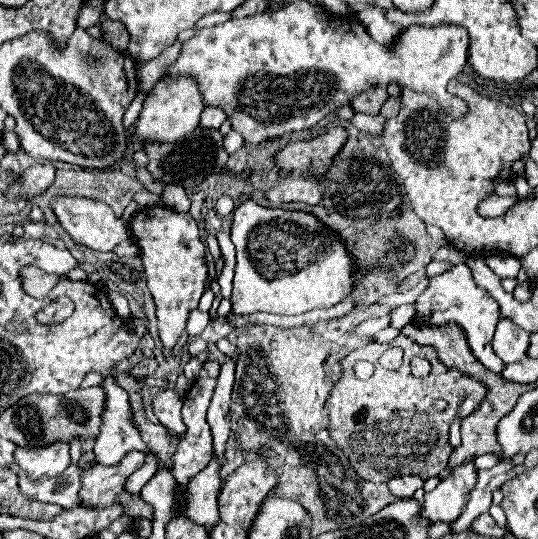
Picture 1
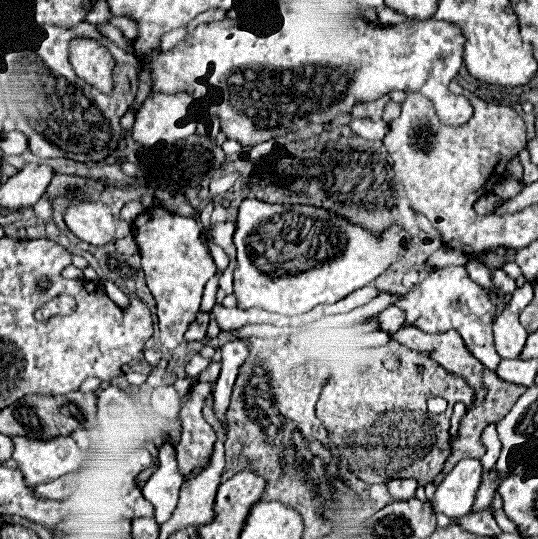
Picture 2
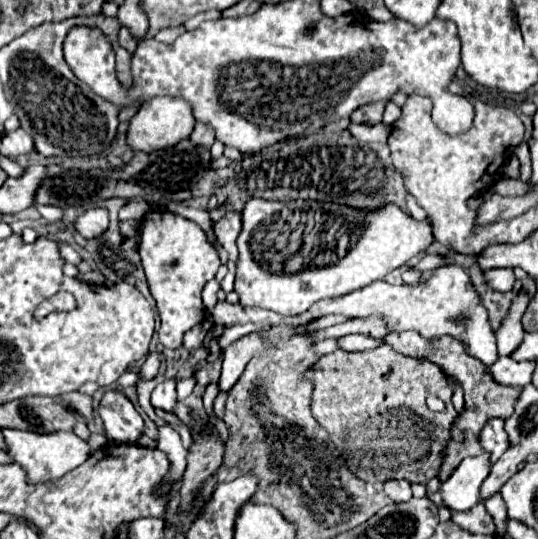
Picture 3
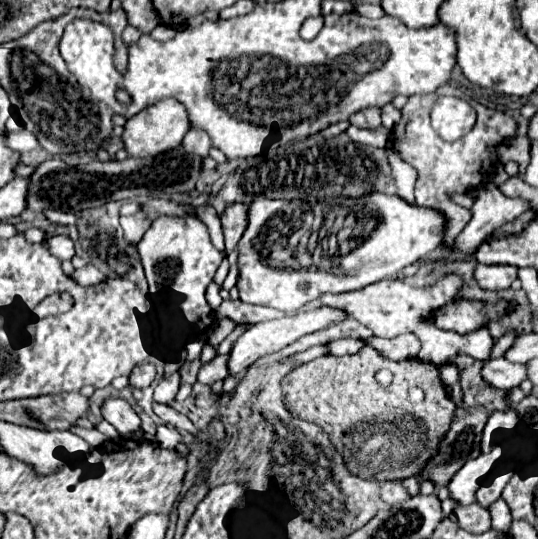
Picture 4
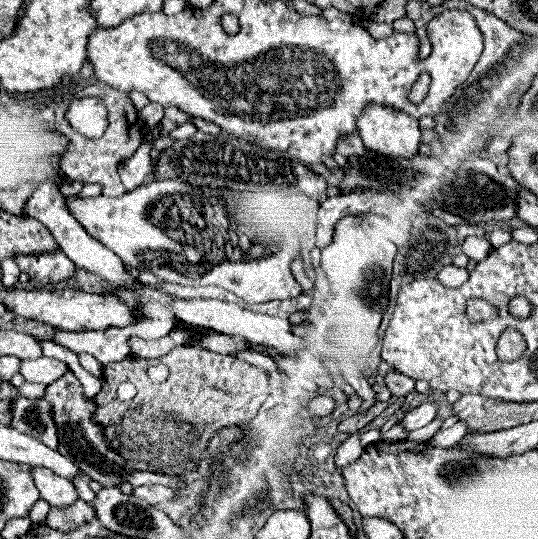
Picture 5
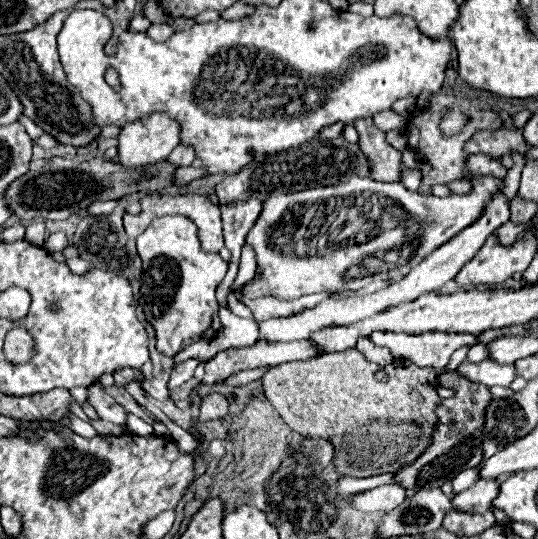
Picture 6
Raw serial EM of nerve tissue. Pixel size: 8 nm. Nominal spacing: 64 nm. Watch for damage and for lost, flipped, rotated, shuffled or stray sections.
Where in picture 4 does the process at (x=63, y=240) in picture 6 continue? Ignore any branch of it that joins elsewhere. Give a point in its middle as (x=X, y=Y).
(x=60, y=246)

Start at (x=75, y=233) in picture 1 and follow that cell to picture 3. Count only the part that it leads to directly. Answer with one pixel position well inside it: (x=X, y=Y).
(x=93, y=224)

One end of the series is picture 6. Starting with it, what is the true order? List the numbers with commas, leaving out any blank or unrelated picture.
6, 5, 4, 3, 2, 1

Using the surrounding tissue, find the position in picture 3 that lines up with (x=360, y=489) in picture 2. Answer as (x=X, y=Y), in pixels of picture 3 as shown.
(x=360, y=489)

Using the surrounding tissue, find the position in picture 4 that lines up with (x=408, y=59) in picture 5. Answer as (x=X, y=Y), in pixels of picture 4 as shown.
(x=132, y=63)

